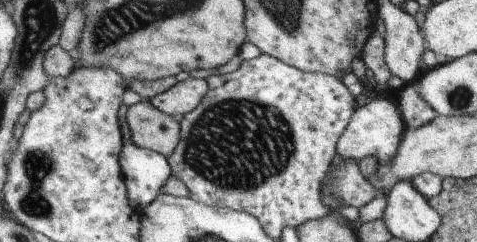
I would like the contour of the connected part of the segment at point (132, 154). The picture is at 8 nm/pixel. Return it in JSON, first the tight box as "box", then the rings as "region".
{"box":[118,105,173,212],"region":[[[122,105],[118,113],[122,135],[124,135],[124,148],[120,164],[122,165],[122,172],[125,178],[124,182],[128,189],[130,201],[132,201],[132,207],[142,212],[150,203],[153,203],[160,196],[162,187],[171,179],[173,173],[166,156],[150,149],[142,149],[142,147],[138,147],[138,145],[134,143],[127,121],[128,109],[130,109],[128,105]]]}

